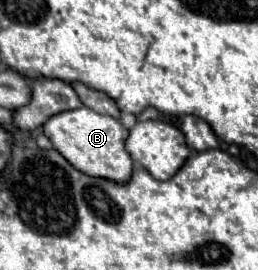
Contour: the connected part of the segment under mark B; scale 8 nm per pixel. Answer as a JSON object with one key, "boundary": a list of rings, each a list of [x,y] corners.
{"boundary":[[[87,106],[61,112],[43,124],[45,136],[53,142],[55,150],[77,170],[93,178],[105,178],[117,184],[127,184],[133,174],[133,160],[125,150],[129,130],[109,114],[99,114]]]}

